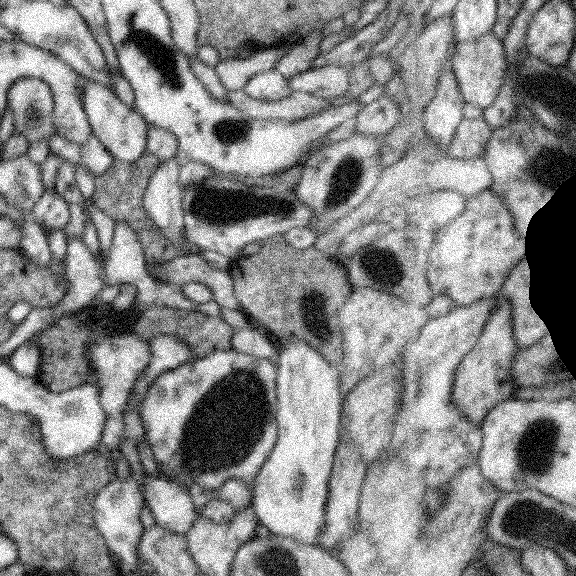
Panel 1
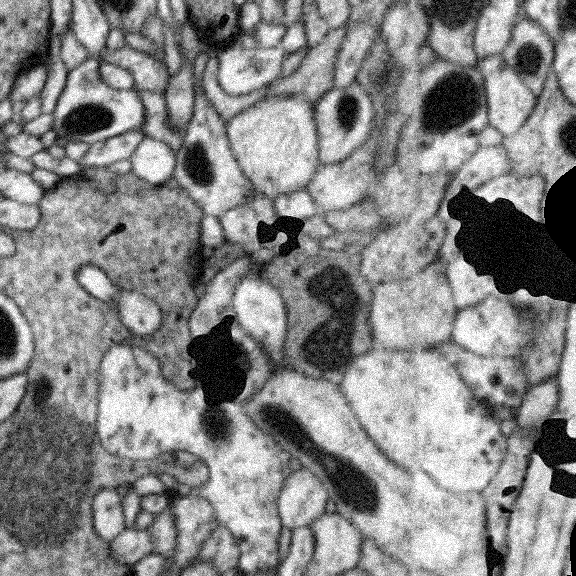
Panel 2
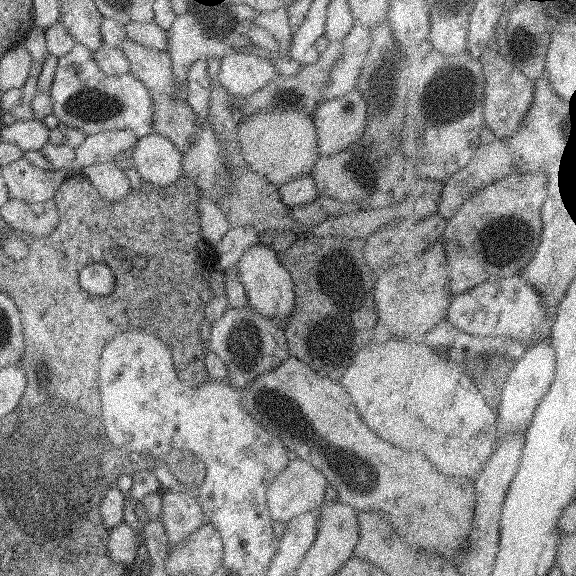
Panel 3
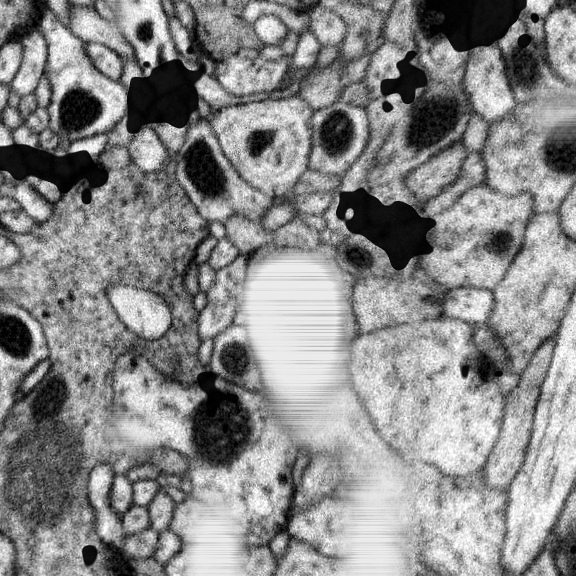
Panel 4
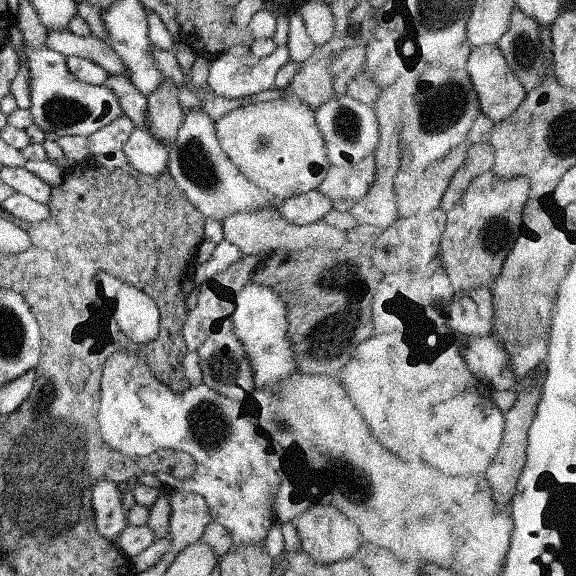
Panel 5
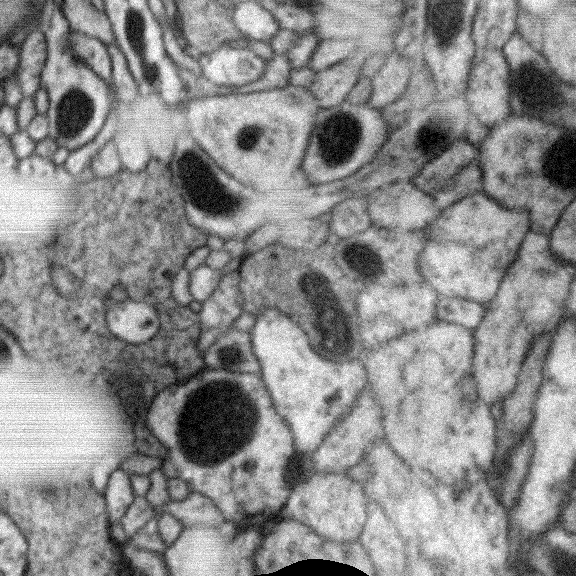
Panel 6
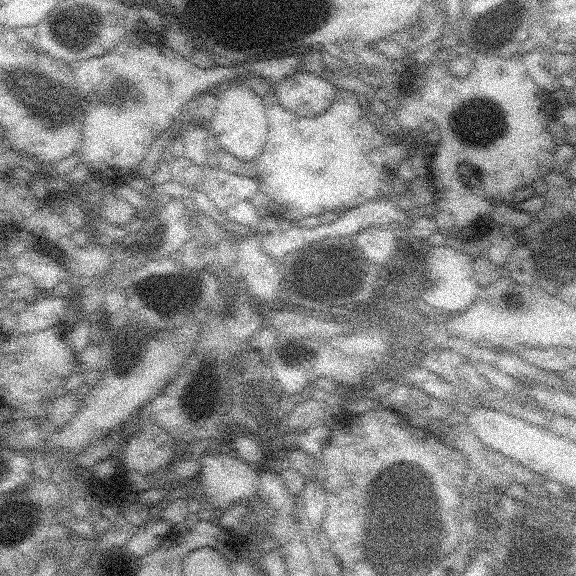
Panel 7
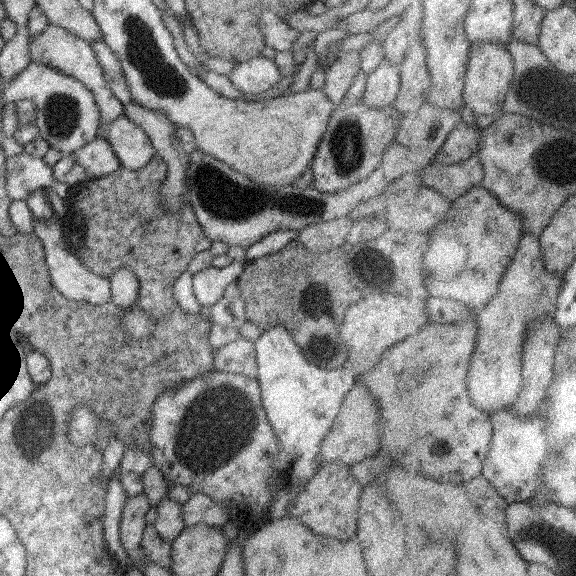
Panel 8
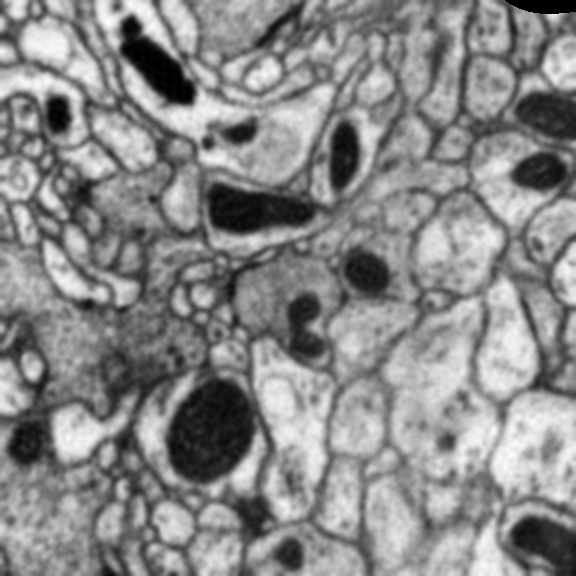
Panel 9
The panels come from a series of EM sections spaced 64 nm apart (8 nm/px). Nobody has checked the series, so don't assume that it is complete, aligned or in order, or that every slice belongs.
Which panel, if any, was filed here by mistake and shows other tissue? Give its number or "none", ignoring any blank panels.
7

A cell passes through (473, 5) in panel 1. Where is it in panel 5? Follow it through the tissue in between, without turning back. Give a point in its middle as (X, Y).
(492, 21)

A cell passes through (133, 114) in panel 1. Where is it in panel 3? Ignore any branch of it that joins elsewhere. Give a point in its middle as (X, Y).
(158, 161)

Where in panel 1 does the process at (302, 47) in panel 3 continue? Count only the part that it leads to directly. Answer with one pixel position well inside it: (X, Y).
(272, 87)

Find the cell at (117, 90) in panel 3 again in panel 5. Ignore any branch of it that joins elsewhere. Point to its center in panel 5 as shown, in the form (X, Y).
(66, 107)

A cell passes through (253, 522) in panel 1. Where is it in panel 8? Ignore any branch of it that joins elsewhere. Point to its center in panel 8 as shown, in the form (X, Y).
(198, 553)

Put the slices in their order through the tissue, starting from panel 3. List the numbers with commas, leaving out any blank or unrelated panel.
3, 2, 5, 4, 6, 8, 9, 1

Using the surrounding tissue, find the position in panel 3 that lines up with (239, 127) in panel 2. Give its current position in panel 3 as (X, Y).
(240, 127)

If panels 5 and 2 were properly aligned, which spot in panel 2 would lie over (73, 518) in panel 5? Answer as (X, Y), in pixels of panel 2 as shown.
(68, 524)

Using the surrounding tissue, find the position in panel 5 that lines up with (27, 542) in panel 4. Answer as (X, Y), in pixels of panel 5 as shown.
(33, 550)

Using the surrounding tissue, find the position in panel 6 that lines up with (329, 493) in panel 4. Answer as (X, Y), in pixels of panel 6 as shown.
(330, 481)

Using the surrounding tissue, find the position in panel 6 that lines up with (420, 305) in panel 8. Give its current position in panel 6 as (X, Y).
(423, 302)

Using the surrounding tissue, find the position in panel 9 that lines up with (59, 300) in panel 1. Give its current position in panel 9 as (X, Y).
(61, 297)

